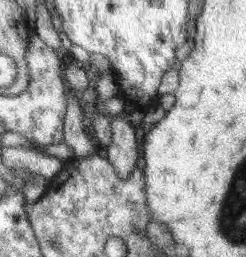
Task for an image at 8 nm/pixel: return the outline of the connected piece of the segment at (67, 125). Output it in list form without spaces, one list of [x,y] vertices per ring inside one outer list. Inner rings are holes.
[[[67,87],[67,108],[64,118],[63,142],[73,149],[74,159],[81,159],[91,156],[91,152],[98,147],[93,139],[90,130],[83,124],[83,112],[79,102],[78,92],[73,92]]]

